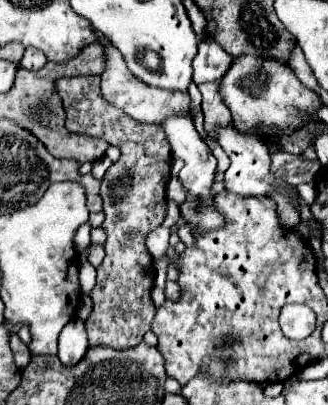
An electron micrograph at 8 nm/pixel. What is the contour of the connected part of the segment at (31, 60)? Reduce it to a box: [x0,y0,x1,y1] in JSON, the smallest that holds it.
[19,48,47,70]

